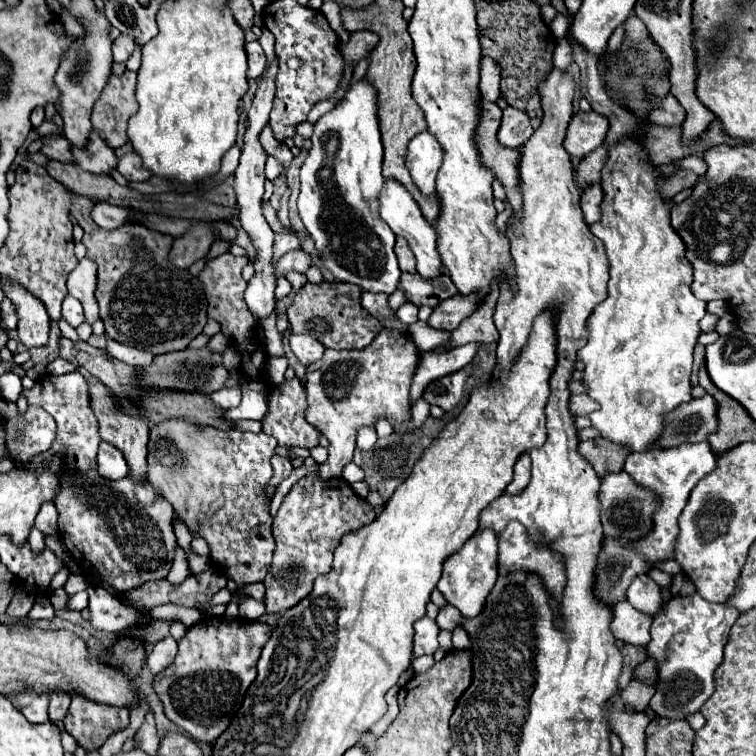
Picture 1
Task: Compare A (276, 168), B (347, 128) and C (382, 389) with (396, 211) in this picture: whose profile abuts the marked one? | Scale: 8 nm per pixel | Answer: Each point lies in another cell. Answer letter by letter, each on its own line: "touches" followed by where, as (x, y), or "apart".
A: apart
B: touches (379, 213)
C: apart

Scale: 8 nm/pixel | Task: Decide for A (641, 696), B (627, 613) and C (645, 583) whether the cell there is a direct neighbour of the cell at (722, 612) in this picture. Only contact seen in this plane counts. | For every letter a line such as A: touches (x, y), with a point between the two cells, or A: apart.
A: touches (652, 696)
B: touches (650, 630)
C: touches (659, 610)

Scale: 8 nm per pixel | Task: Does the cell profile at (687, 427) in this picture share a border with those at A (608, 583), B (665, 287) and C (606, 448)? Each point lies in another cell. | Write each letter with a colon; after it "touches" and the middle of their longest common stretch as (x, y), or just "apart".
A: touches (680, 444)
B: touches (666, 415)
C: apart

